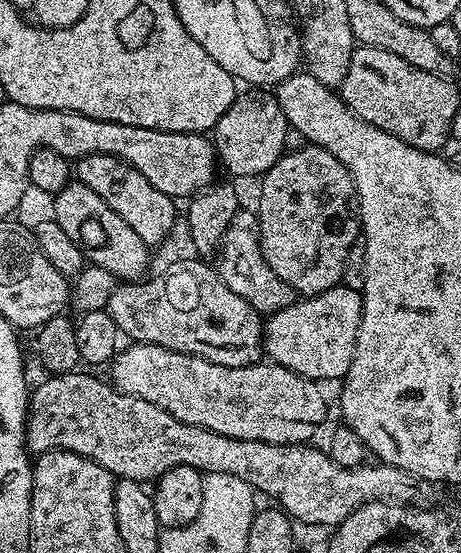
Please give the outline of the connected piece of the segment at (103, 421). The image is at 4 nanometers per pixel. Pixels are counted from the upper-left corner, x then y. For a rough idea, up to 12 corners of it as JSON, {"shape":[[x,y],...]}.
{"shape":[[83,372],[33,387],[31,455],[68,450],[153,483],[240,476],[295,523],[365,502],[426,506],[435,483],[184,424]]}

